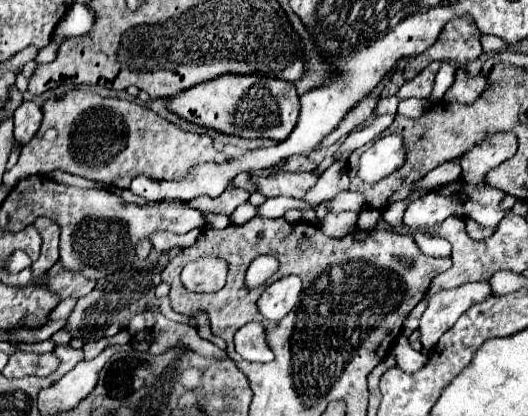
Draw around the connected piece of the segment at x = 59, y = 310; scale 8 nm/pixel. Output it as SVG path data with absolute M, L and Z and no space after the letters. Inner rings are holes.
M66 300L66 302L60 302L52 312L50 312L50 321L53 320L62 320L66 318L66 314L70 312L70 308L74 308L76 300Z

